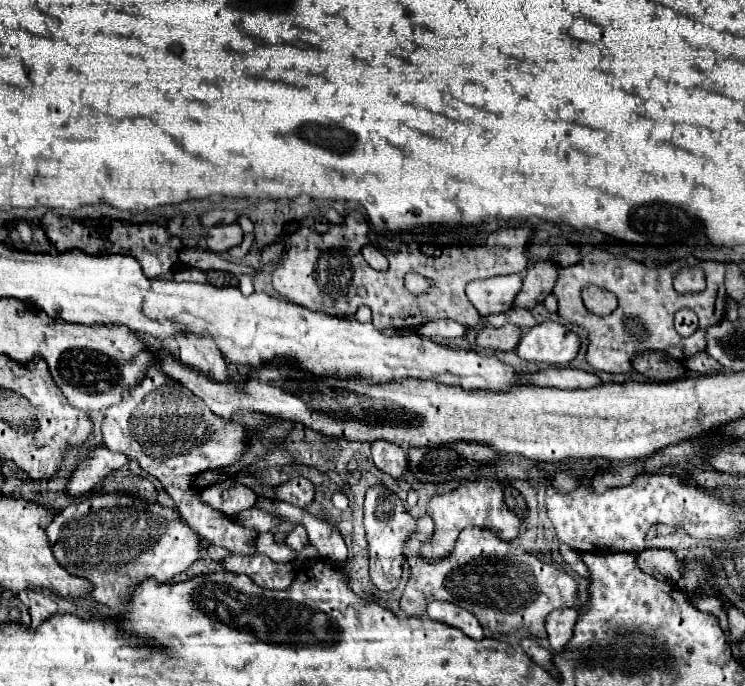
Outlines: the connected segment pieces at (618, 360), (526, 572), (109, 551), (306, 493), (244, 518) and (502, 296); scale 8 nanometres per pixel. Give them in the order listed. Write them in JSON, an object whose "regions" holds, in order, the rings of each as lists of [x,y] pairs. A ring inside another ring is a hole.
{"regions":[[[[590,248],[584,252],[584,258],[576,266],[568,266],[560,270],[558,282],[554,286],[554,294],[558,298],[558,314],[564,320],[576,322],[584,326],[590,334],[590,346],[588,346],[588,364],[592,364],[596,370],[602,372],[632,372],[630,358],[636,352],[668,352],[676,360],[686,360],[688,356],[704,350],[704,328],[708,324],[716,324],[724,316],[724,264],[716,260],[698,260],[690,258],[688,264],[696,264],[704,268],[708,286],[704,292],[696,294],[678,294],[672,286],[672,274],[674,268],[678,268],[682,262],[672,264],[642,264],[636,260],[630,260],[628,256],[616,258],[612,252],[602,248]],[[584,284],[596,284],[602,286],[618,296],[618,308],[608,316],[596,316],[586,310],[580,298],[580,290]],[[680,308],[690,308],[696,312],[700,320],[700,328],[690,336],[682,338],[674,330],[674,314]]],[[[430,516],[416,518],[416,532],[408,538],[404,556],[410,564],[410,580],[400,598],[400,608],[406,616],[420,618],[426,614],[426,606],[432,600],[452,602],[468,612],[472,612],[482,628],[494,634],[516,634],[546,638],[546,616],[558,608],[574,608],[578,614],[584,612],[584,606],[578,600],[578,582],[556,566],[548,566],[536,556],[532,556],[522,546],[500,540],[488,528],[466,526],[456,542],[456,550],[448,560],[438,564],[428,564],[416,554],[428,536],[432,534],[434,524]]],[[[112,492],[98,498],[88,498],[80,504],[70,504],[54,516],[54,520],[48,524],[46,536],[62,568],[92,582],[90,598],[112,610],[122,610],[122,604],[126,604],[132,590],[146,578],[168,582],[176,574],[186,572],[198,560],[198,552],[202,548],[202,538],[182,520],[182,516],[174,508],[146,500],[144,496],[132,492]]],[[[292,478],[288,484],[280,486],[276,490],[276,494],[280,500],[284,500],[288,504],[306,508],[314,500],[314,486],[306,478]]],[[[254,506],[250,510],[244,510],[240,516],[236,516],[236,522],[244,524],[246,528],[254,528],[258,532],[268,532],[268,530],[276,528],[278,524],[282,524],[282,518]]],[[[494,276],[488,280],[474,280],[466,286],[466,296],[480,312],[480,316],[490,316],[494,312],[508,312],[514,308],[514,298],[522,288],[522,276]]]]}

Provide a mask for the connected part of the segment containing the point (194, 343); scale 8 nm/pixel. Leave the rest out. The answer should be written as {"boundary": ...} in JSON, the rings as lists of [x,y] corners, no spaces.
{"boundary":[[[192,332],[176,334],[180,360],[192,368],[200,368],[200,372],[208,372],[214,380],[228,378],[226,362],[216,342],[210,336],[196,336]]]}

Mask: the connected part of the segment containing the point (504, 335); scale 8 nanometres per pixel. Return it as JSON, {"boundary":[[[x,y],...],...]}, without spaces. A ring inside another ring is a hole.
{"boundary":[[[486,324],[476,336],[476,344],[484,350],[516,350],[522,336],[522,328],[516,324],[506,324],[502,328],[494,328]]]}

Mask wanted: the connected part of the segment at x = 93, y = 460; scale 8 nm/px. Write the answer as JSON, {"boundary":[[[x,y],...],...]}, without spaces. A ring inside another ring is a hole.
{"boundary":[[[104,446],[92,448],[88,454],[80,456],[80,462],[72,476],[68,478],[68,484],[64,486],[64,494],[68,498],[82,498],[90,496],[96,486],[114,470],[122,468],[128,462],[128,458],[120,452],[110,452]]]}

